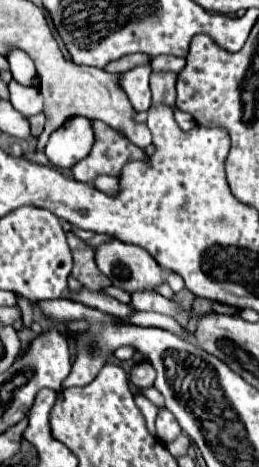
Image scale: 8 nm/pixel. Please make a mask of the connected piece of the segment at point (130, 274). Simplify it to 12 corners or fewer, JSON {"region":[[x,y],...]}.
{"region":[[107,241],[99,271],[129,293],[163,283],[163,269],[141,247]]}

